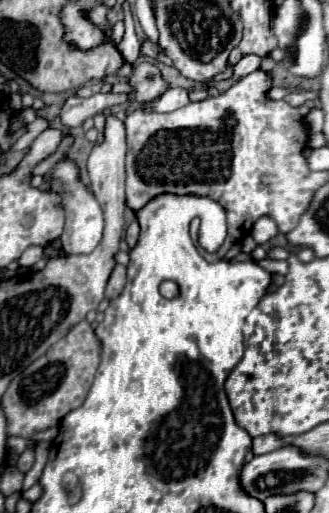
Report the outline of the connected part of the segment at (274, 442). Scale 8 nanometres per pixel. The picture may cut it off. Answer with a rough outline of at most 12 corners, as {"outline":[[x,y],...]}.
{"outline":[[278,434],[254,438],[254,454],[266,454],[284,446]]}

